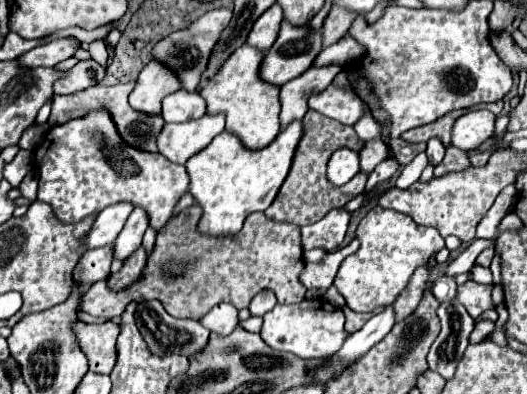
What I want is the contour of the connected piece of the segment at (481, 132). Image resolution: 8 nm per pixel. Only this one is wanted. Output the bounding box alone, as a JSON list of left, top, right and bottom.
[453,109,495,151]

